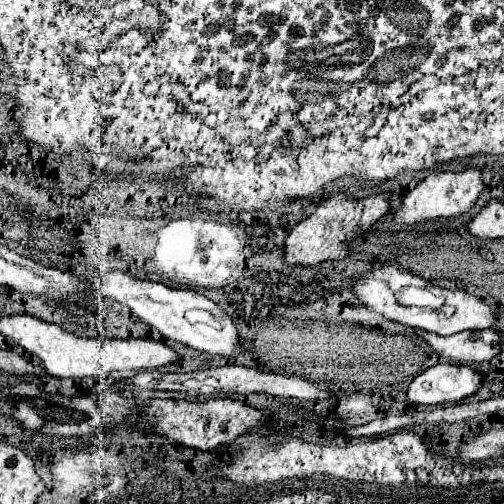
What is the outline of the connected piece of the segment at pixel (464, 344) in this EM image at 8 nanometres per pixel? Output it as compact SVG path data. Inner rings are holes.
M416 329L416 333L430 345L430 349L448 359L448 361L458 361L458 363L474 363L474 361L488 361L494 355L500 353L500 337L494 329L484 329L484 331L462 331L456 335L440 337L434 333L426 333L422 329Z

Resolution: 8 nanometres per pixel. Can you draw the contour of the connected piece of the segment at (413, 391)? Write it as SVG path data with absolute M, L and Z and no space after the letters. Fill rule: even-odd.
M440 363L426 369L410 383L406 399L410 403L420 403L420 405L440 405L440 403L460 401L472 395L478 389L480 381L482 375L466 365L458 367L450 363Z

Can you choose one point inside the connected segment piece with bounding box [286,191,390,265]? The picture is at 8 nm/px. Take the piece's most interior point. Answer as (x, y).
(324, 235)

